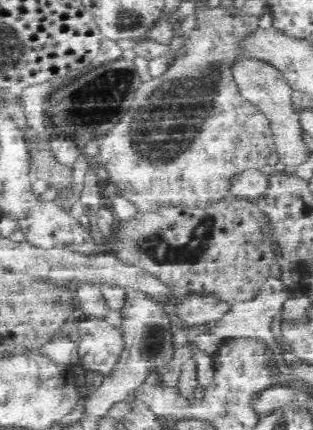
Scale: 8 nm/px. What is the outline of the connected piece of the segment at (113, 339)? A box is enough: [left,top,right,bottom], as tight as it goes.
[78,318,123,377]

